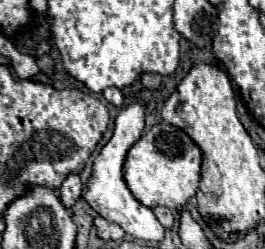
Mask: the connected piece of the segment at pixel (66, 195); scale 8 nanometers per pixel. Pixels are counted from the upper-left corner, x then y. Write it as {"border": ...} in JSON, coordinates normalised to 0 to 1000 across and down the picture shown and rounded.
{"border":[[[264,699],[226,747],[226,803],[249,835],[264,835],[309,787],[309,723],[302,699]]]}

